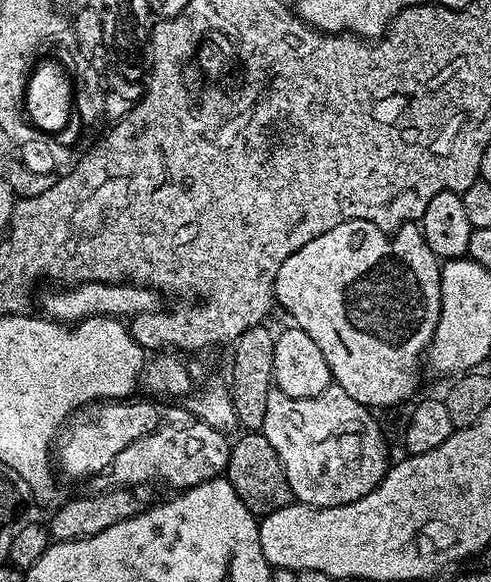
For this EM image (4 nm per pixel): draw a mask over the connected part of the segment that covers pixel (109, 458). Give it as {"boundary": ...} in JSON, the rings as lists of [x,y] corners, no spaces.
{"boundary":[[[134,397],[114,402],[95,402],[77,410],[61,428],[54,455],[64,474],[80,479],[102,472],[115,462],[118,452],[154,432],[160,425],[161,410],[150,401]]]}

